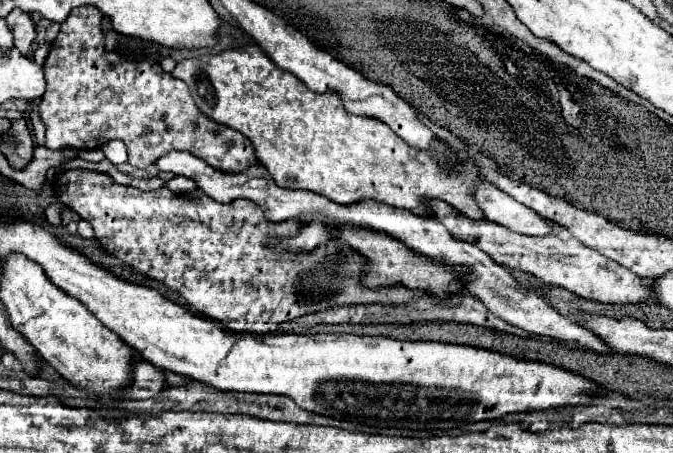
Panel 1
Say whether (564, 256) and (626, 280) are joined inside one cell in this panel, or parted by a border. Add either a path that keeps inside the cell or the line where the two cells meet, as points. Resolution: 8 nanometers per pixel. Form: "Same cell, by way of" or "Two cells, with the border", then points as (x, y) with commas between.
Same cell, by way of (564, 257), (578, 262), (609, 288)

